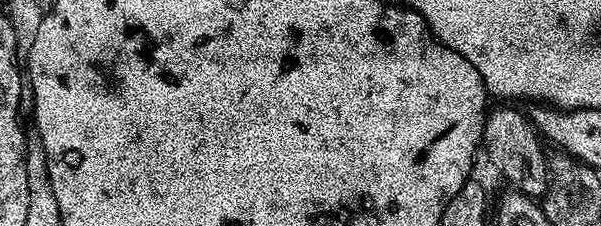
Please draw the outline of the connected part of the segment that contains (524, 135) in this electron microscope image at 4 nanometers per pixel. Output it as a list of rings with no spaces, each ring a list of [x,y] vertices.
[[[498,105],[498,107],[489,112],[486,116],[486,124],[482,130],[482,146],[481,150],[486,151],[486,155],[493,167],[510,183],[515,190],[521,192],[533,199],[543,198],[549,192],[549,162],[547,156],[543,155],[542,147],[543,142],[540,140],[540,136],[537,131],[534,130],[531,120],[526,119],[518,111],[513,111],[513,106],[510,105]]]

